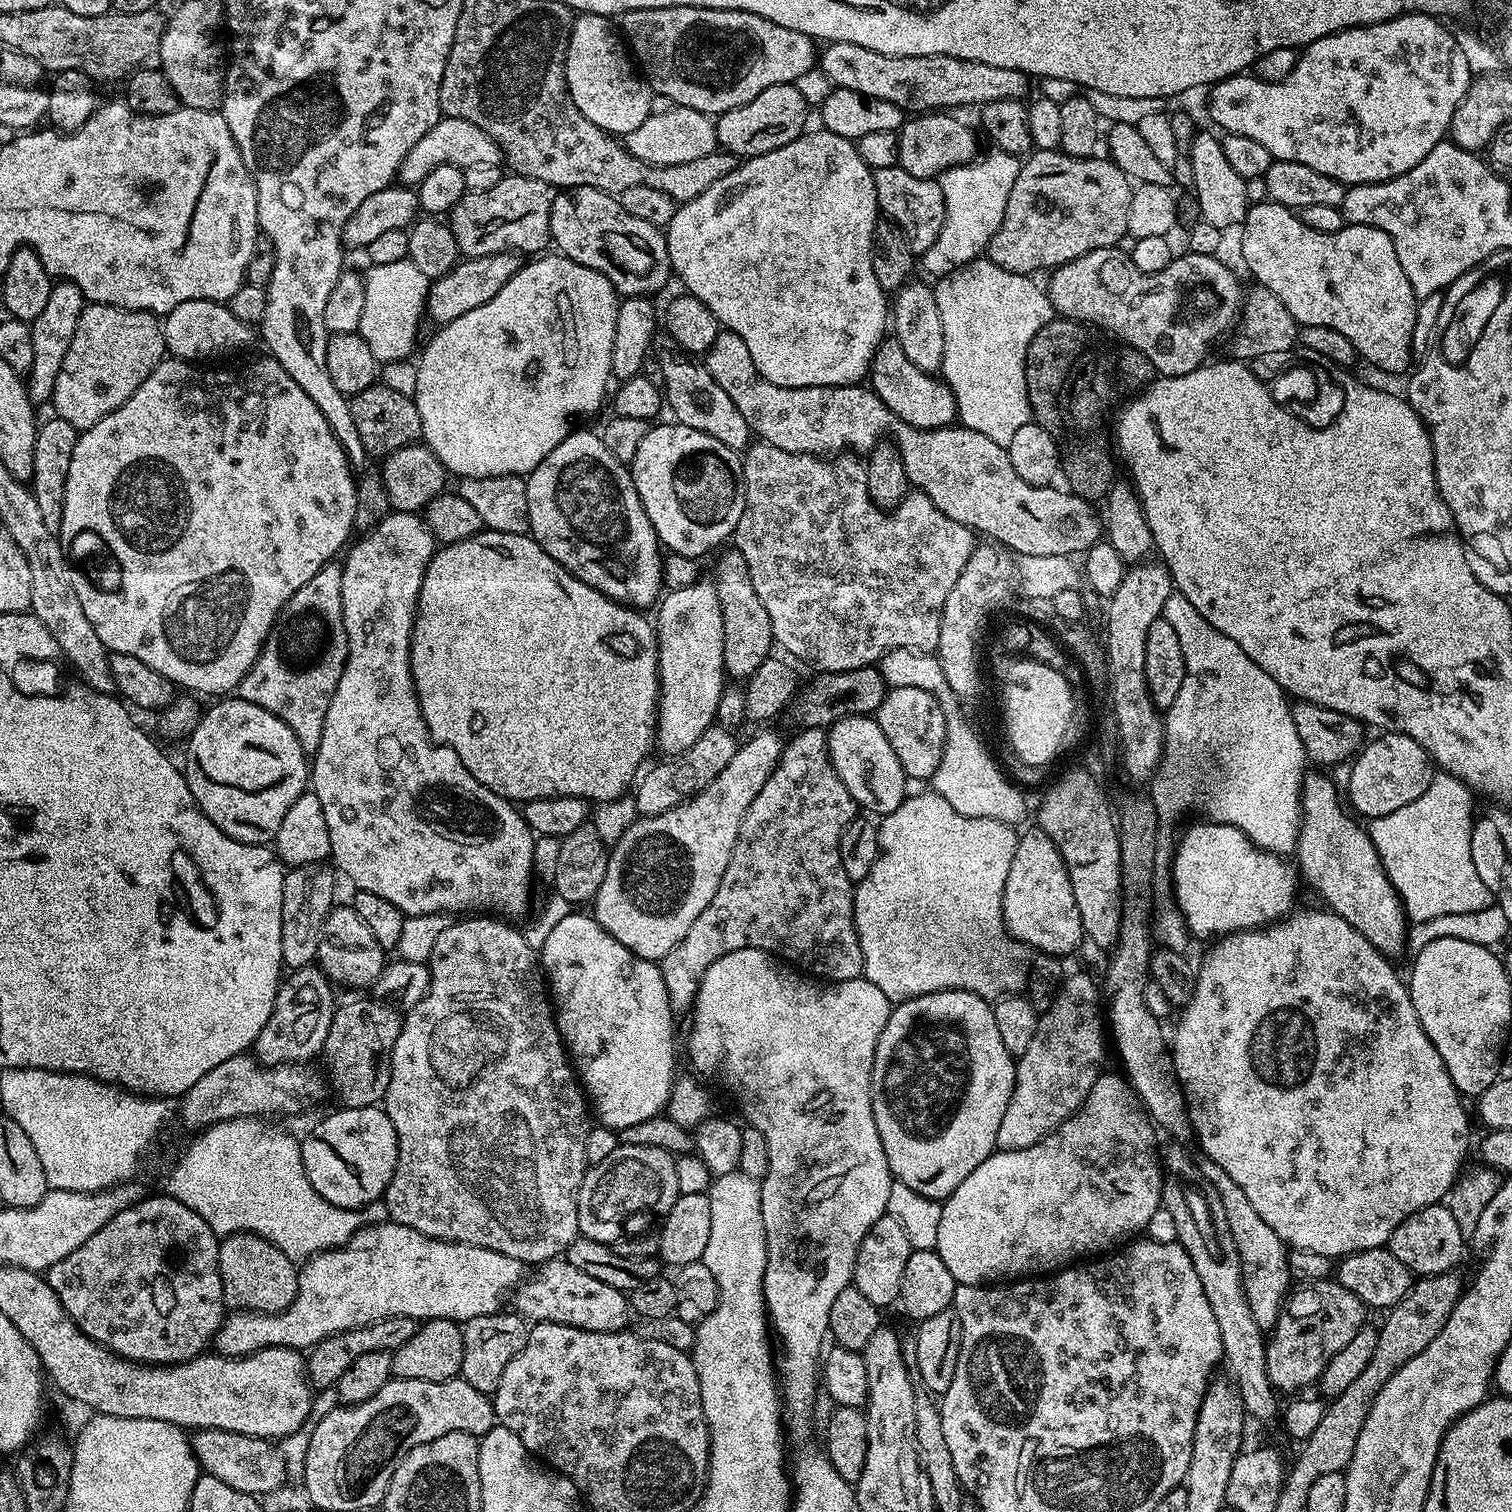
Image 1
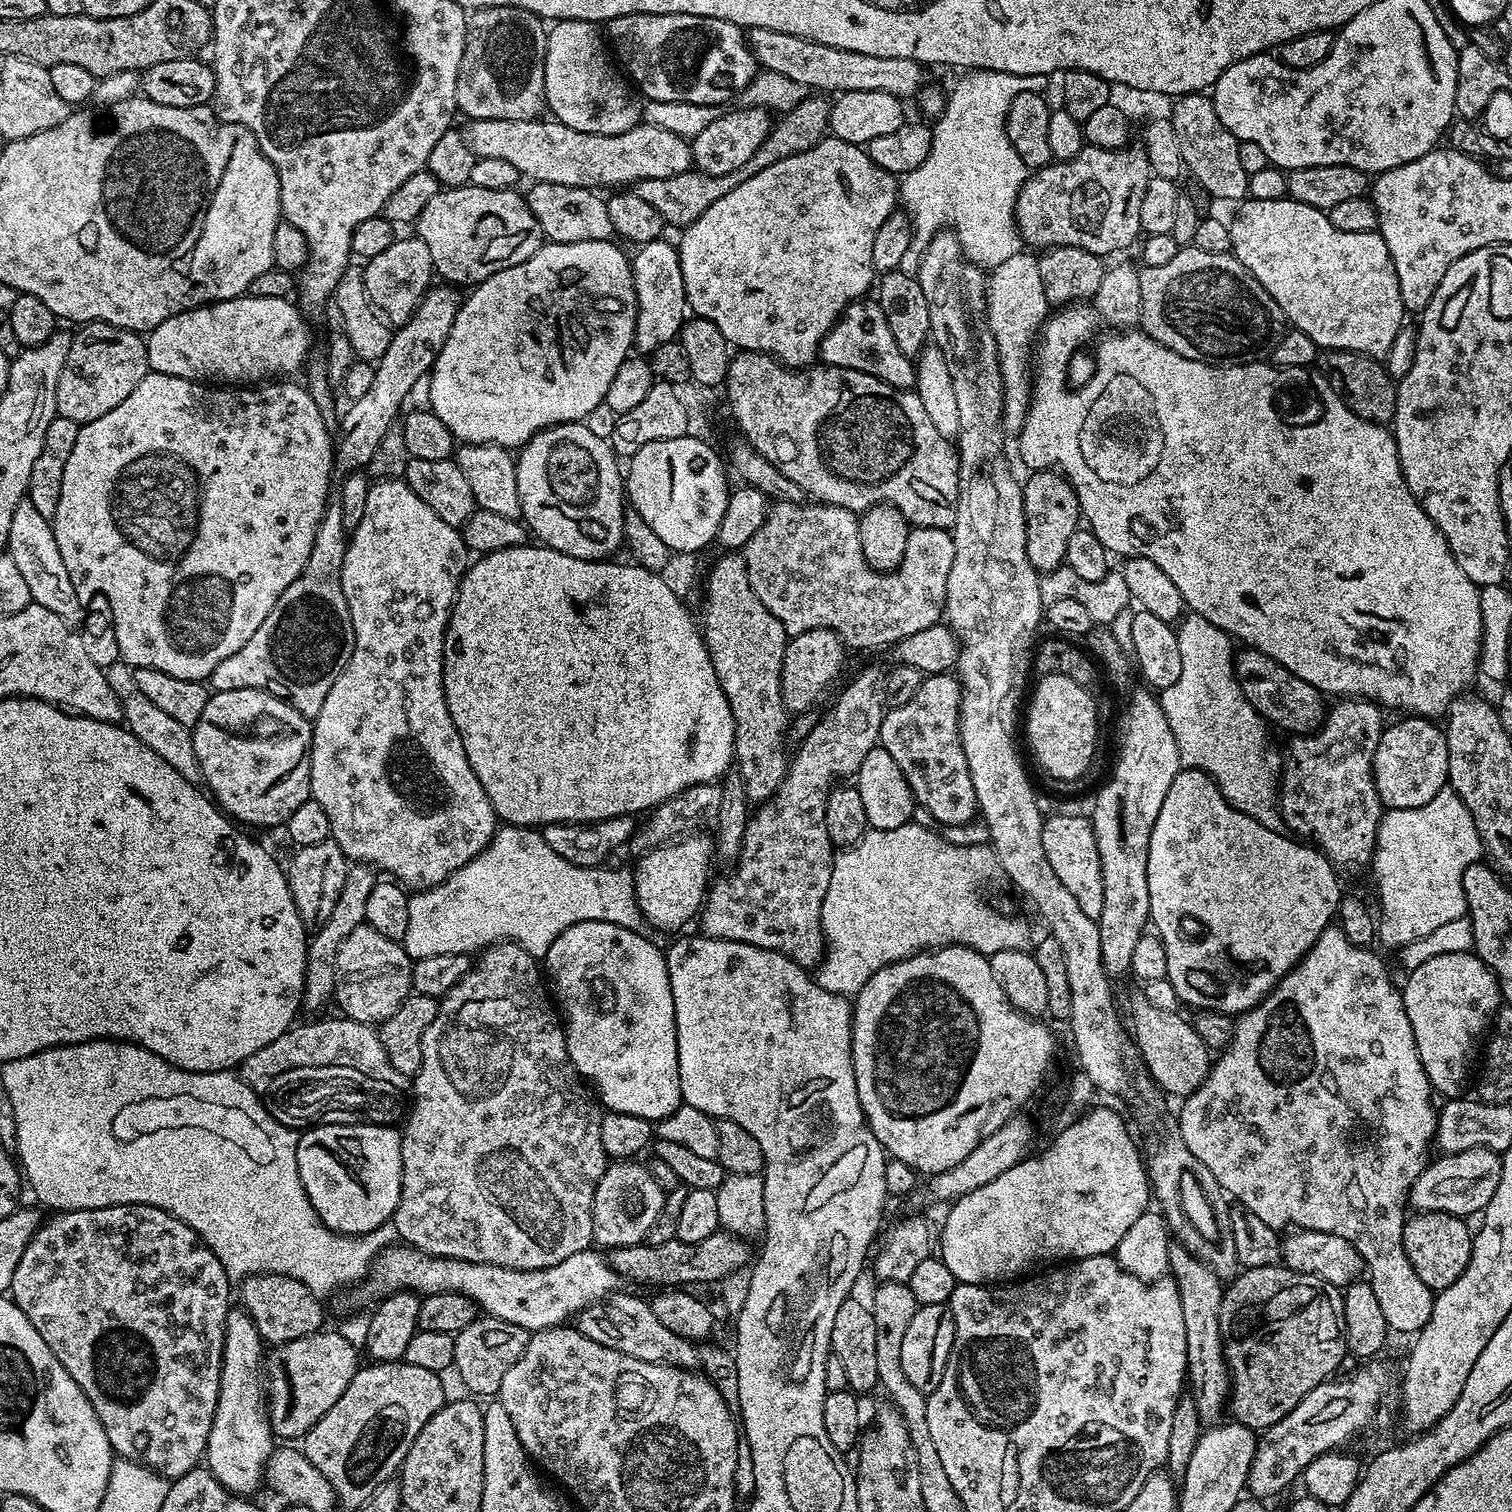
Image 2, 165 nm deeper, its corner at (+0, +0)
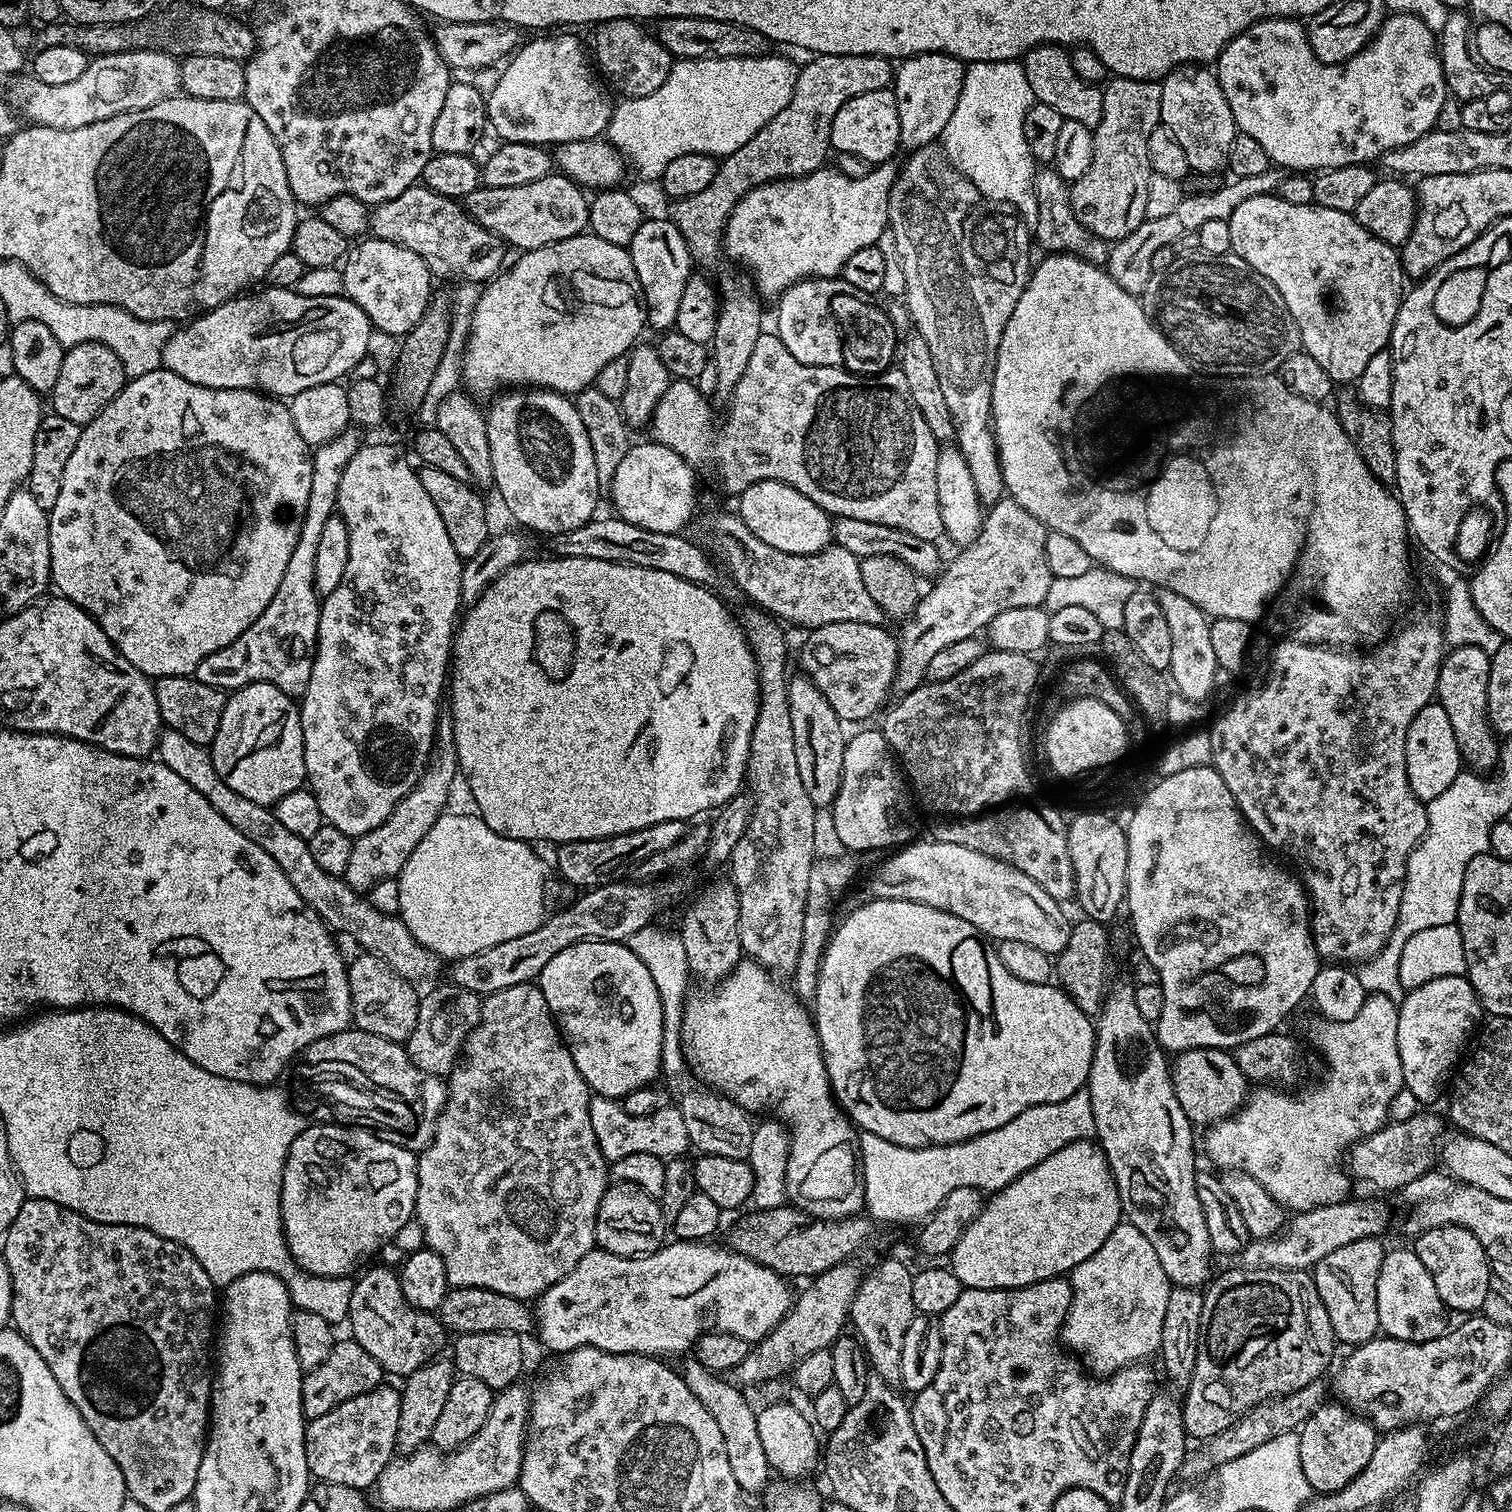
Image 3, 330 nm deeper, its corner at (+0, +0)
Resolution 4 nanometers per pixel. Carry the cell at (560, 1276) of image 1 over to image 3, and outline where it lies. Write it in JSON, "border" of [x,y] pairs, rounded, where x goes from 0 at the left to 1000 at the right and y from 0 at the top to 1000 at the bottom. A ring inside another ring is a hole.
{"border":[[[455,898],[448,907],[452,911],[454,917],[456,917],[456,922],[470,933],[470,935],[475,940],[475,946],[478,948],[478,954],[480,956],[480,964],[483,967],[483,973],[485,974],[485,980],[488,980],[489,986],[493,988],[505,987],[509,981],[509,970],[504,953],[501,948],[501,932],[491,923],[490,919],[477,909],[470,907],[459,898]]]}

